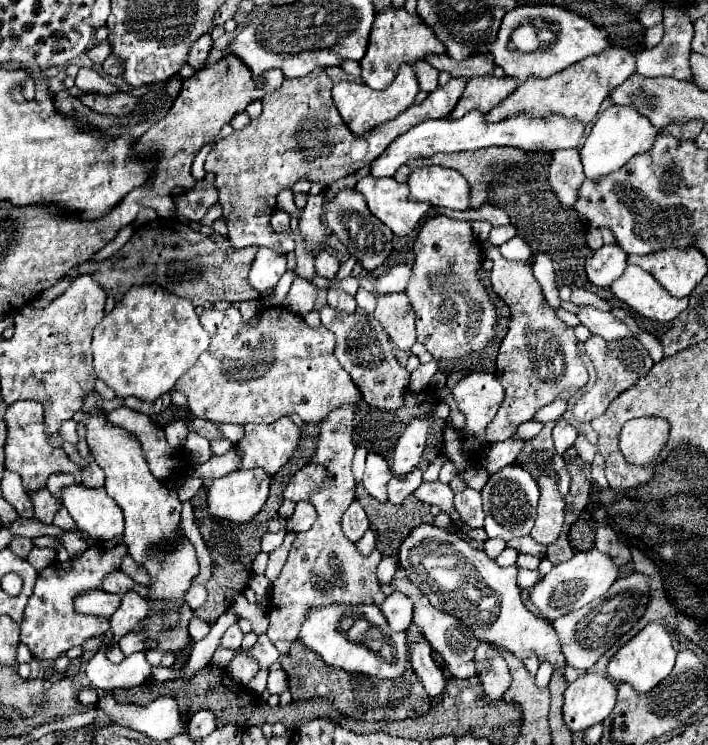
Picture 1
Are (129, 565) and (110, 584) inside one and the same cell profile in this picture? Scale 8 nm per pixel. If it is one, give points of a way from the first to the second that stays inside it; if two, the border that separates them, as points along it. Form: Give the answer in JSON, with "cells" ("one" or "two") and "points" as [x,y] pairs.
{"cells":"two","points":[[120,571],[124,572],[127,576],[129,576],[129,578],[132,578],[135,582],[137,582],[137,584],[148,587]]}

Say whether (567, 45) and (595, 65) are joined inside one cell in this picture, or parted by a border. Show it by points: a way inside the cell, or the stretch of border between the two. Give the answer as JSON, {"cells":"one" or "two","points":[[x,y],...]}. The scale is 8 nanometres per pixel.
{"cells":"two","points":[[526,81],[529,78],[550,78],[562,72],[565,68],[585,60],[589,56],[600,54],[602,51],[612,48],[612,45],[615,44]]}

